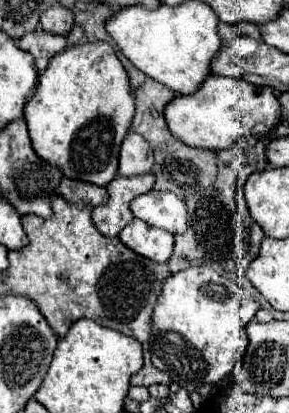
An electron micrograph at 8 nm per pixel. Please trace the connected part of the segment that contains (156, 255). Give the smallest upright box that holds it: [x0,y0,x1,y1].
[118,218,174,262]

